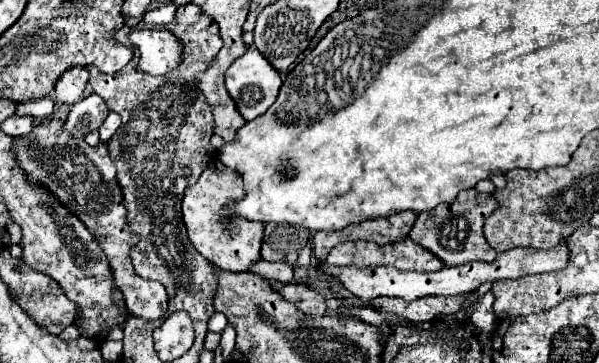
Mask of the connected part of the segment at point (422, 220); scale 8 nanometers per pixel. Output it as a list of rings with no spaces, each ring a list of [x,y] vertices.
[[[474,188],[460,190],[454,202],[446,202],[436,206],[434,210],[418,214],[410,230],[410,238],[422,244],[424,248],[428,248],[430,252],[434,252],[446,266],[458,266],[470,260],[492,262],[498,256],[498,252],[488,246],[482,234],[482,224],[484,224],[484,218],[492,214],[494,208],[496,208],[496,200],[490,194],[480,194]]]

